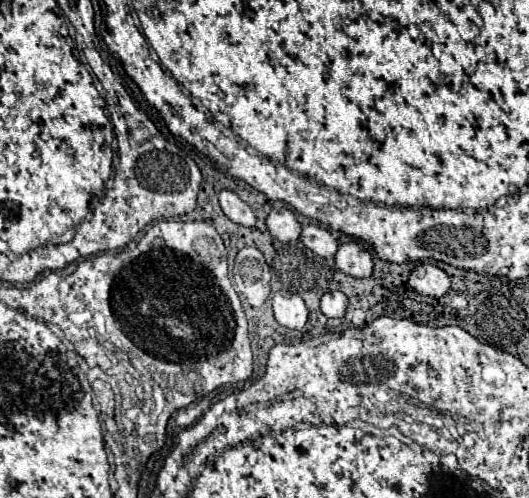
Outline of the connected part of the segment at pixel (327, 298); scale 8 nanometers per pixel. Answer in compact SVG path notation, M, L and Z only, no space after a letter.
M333 290L321 296L321 312L327 318L341 318L345 314L345 308L347 308L347 296L343 292Z

